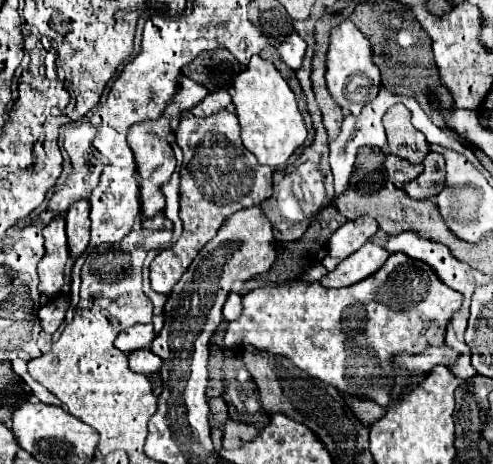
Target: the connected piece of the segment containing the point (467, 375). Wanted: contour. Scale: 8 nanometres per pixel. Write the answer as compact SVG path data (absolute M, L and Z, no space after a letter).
M469 353L461 355L459 361L451 367L451 371L453 371L453 375L459 377L459 379L471 379L471 377L477 375L475 369L473 369L473 365L471 365L471 355L469 355Z

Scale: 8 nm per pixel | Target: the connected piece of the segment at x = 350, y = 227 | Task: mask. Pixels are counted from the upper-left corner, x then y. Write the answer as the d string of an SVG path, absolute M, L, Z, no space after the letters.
M369 215L357 217L355 221L347 221L343 227L339 227L331 239L329 239L329 253L323 259L323 265L333 271L345 257L355 253L363 243L369 241L373 233L377 233L377 221Z

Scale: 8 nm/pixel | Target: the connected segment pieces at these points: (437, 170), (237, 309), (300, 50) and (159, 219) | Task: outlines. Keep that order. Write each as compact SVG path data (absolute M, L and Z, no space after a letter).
M433 151L427 153L423 165L425 165L423 173L417 179L403 185L403 191L415 201L423 201L439 195L445 185L445 159L439 153Z
M231 293L229 299L227 299L227 303L225 303L225 307L223 307L223 315L225 315L225 319L227 319L227 321L235 321L235 319L241 315L241 311L243 311L241 295Z
M291 33L283 43L277 45L277 51L281 55L281 59L291 67L291 69L299 69L301 61L303 61L303 53L305 53L305 41L297 35Z
M157 213L157 215L151 217L151 219L143 219L141 225L143 225L145 229L173 229L173 223L171 223L163 213Z

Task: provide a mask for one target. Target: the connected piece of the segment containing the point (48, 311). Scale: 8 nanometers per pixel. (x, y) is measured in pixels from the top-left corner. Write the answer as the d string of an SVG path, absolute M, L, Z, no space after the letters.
M69 295L63 297L63 301L55 301L55 305L45 305L39 309L39 323L41 323L41 329L45 333L55 333L59 329L59 325L63 323L65 319L65 313L67 313L67 307L69 307Z

